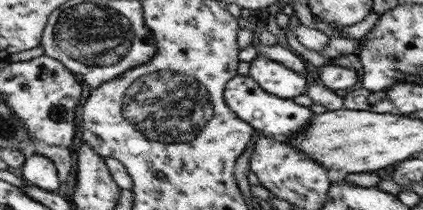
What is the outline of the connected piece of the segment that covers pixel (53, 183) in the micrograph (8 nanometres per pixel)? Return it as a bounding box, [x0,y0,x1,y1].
[20,153,60,191]

